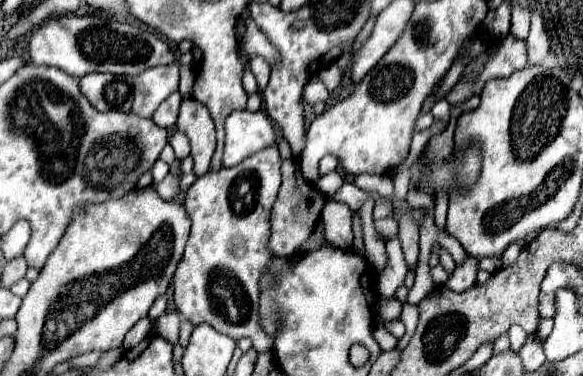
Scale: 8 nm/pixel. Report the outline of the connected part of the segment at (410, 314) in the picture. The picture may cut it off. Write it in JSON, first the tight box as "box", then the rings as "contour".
{"box":[398,303,418,349],"contour":[[[406,303],[400,321],[406,325],[406,333],[404,333],[404,337],[398,341],[398,349],[404,349],[404,347],[408,345],[408,341],[410,341],[410,337],[412,337],[414,331],[416,331],[416,325],[418,325],[418,307]]]}

